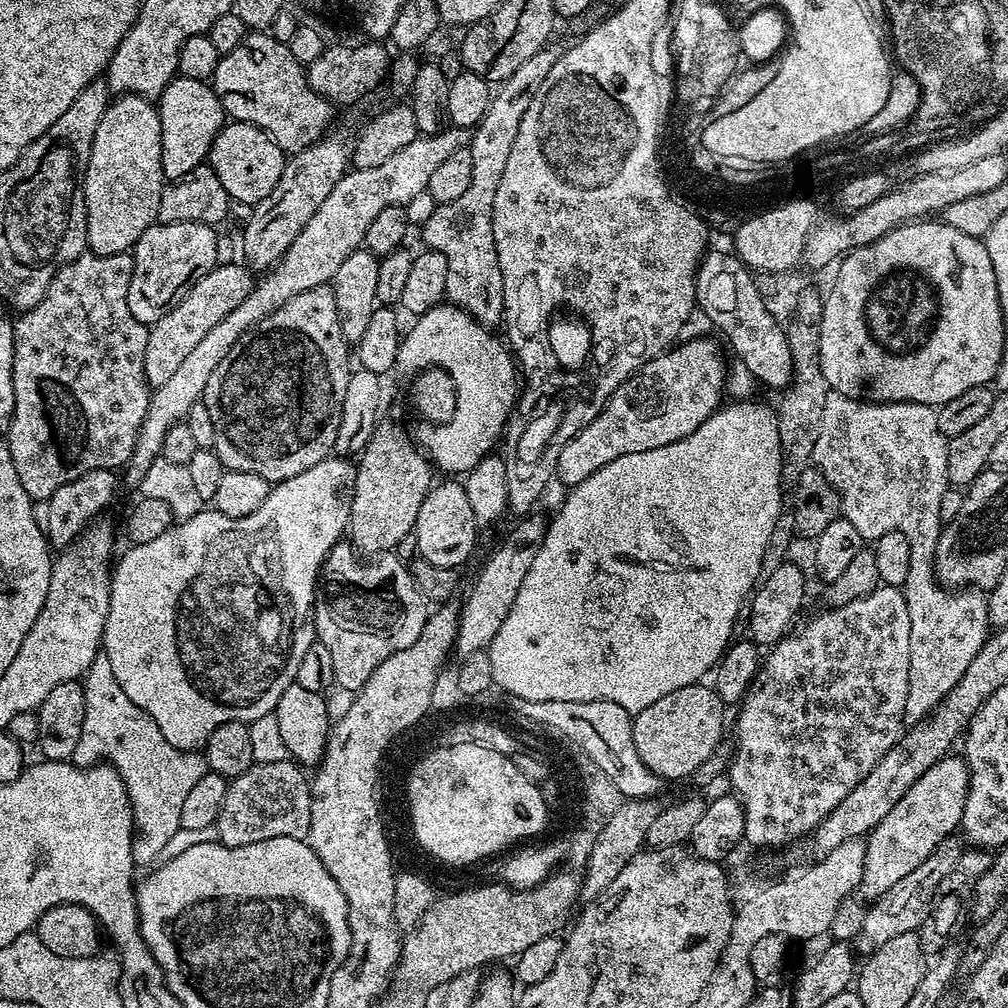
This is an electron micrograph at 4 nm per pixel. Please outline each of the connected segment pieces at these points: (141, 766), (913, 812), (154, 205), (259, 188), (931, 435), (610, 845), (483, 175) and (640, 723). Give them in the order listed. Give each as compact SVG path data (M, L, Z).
M101 654L94 658L94 662L82 677L82 683L86 698L86 718L82 722L82 738L78 738L78 746L74 749L71 763L91 766L107 762L118 770L132 803L133 854L137 858L144 859L145 856L148 860L154 859L155 856L163 857L168 852L170 838L174 838L174 834L180 828L182 806L186 802L186 797L199 779L208 773L208 763L199 751L172 746L162 734L162 730L158 730L158 722L154 722L154 718L146 714L146 710L134 706L134 702L126 698L122 686L118 686L118 678L114 678L114 670L110 670L108 656Z
M949 754L934 762L934 766L930 766L930 770L926 770L910 790L906 790L898 806L894 806L894 810L878 822L876 829L868 833L859 895L865 901L876 901L929 858L939 843L959 829L967 793L968 763L963 755Z
M120 94L109 103L107 110L102 114L102 122L98 122L98 130L94 130L94 146L90 150L90 162L86 166L84 175L84 205L86 206L86 238L88 248L96 256L109 256L119 252L128 252L135 249L138 238L151 224L157 223L158 202L162 198L162 190L166 183L166 177L162 170L162 122L160 121L160 109L147 96L129 96Z
M239 122L225 123L208 151L206 161L208 167L218 174L218 182L222 182L229 201L254 206L274 186L278 186L278 178L282 178L282 170L286 163L286 153L274 143L258 126Z
M829 391L812 456L812 464L838 490L843 519L848 520L866 542L874 542L887 532L901 532L910 538L910 574L906 574L902 591L906 610L910 610L910 682L904 714L912 722L930 716L944 701L946 694L958 686L958 680L966 674L966 668L974 662L978 650L982 650L990 635L985 593L974 588L949 590L938 586L936 579L936 543L942 527L942 494L946 494L950 487L946 474L948 442L949 437L938 430L933 405L913 400L855 400L841 392Z
M652 798L642 800L625 799L623 804L618 806L618 810L611 816L610 822L606 822L596 833L596 841L592 844L592 849L588 852L588 861L584 864L582 879L580 881L580 900L584 902L595 902L622 874L622 866L630 862L642 851L646 844L647 831L654 823L654 818L661 812L661 805L656 805L657 801Z
M545 46L534 54L534 58L526 58L526 62L522 62L522 66L518 66L518 70L514 70L514 74L510 74L510 78L503 80L495 89L490 110L486 110L482 122L476 125L470 136L468 149L474 158L474 178L470 182L470 190L466 190L466 194L461 194L455 202L435 205L424 224L424 240L428 243L425 245L442 253L449 266L445 288L447 303L455 304L485 326L499 325L504 319L502 270L494 250L494 194L498 194L498 182L502 182L522 117L530 102L534 102L538 86L546 82L546 74L554 70L554 62L558 62L560 57L561 49L552 47Z
M697 682L682 686L682 690L670 690L670 694L657 696L654 702L643 705L633 715L634 747L638 758L661 781L687 781L721 747L724 736L724 712L726 706L718 698L715 687Z

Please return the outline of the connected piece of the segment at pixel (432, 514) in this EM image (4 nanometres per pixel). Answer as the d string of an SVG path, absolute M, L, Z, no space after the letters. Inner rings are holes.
M448 478L445 484L433 483L426 494L422 506L418 506L418 518L414 529L418 538L418 554L431 562L433 566L446 566L457 570L472 556L476 548L476 519L474 509L470 506L470 498L466 498L463 483Z

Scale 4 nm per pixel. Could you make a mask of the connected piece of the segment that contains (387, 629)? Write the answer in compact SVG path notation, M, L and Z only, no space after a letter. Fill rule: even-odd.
M341 542L333 546L332 549L328 552L328 557L324 559L324 567L321 571L320 578L319 578L319 584L318 584L318 595L316 598L316 603L314 605L314 636L315 639L322 645L326 646L326 650L330 650L330 659L333 662L334 665L334 678L336 679L335 687L337 689L339 688L345 688L346 691L348 691L348 694L355 694L360 691L360 687L364 685L366 682L366 678L370 678L370 674L374 674L374 670L378 670L378 666L382 666L382 662L386 662L386 658L390 658L390 654L394 654L398 650L406 650L410 646L414 646L414 642L418 642L418 638L422 634L422 630L426 626L426 622L428 621L429 615L430 615L430 604L429 601L424 599L424 595L420 593L418 590L418 586L414 582L414 578L412 577L412 570L411 567L405 561L399 560L398 557L395 556L395 554L381 554L375 559L373 559L371 562L364 562L368 564L360 564L361 557L358 555L355 548L352 547L351 543L348 542Z

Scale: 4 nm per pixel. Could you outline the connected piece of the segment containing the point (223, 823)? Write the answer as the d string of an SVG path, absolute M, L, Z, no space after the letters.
M291 758L254 762L246 774L238 774L228 785L222 814L216 819L216 838L233 848L266 842L266 838L294 838L307 841L310 830L312 786L305 769Z

